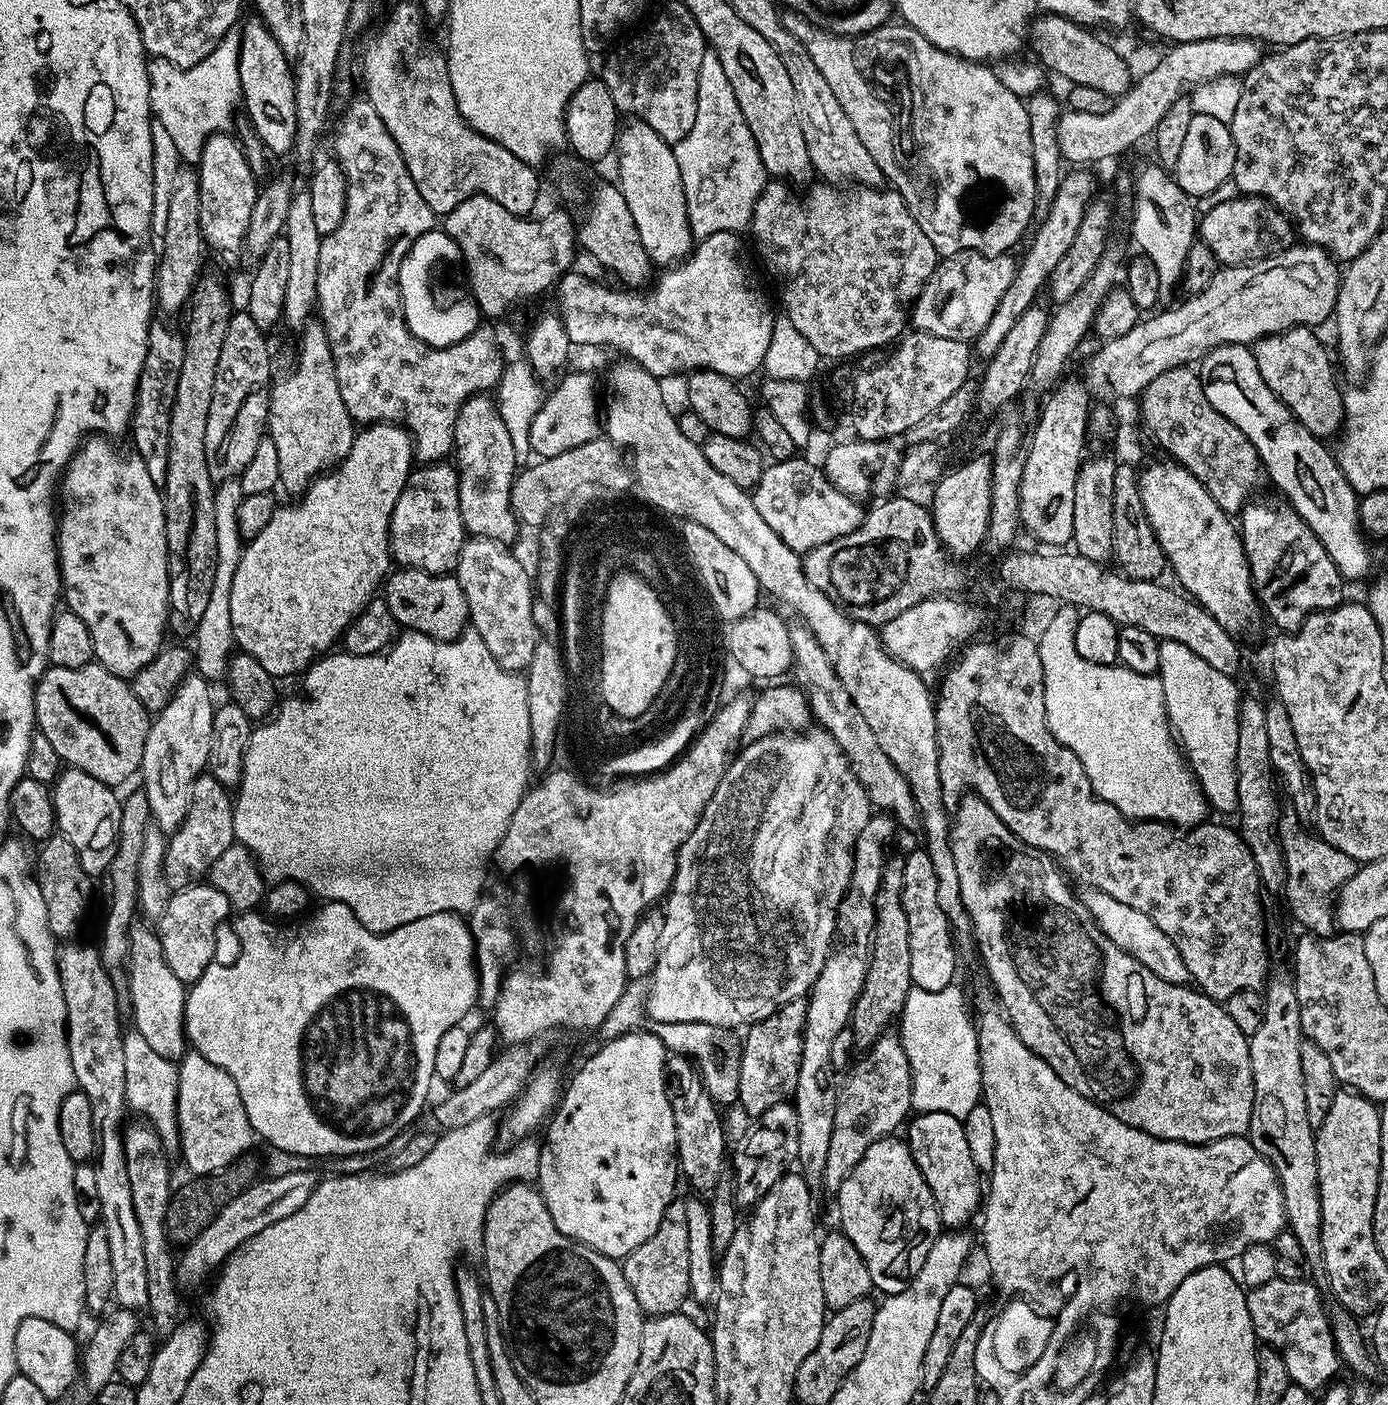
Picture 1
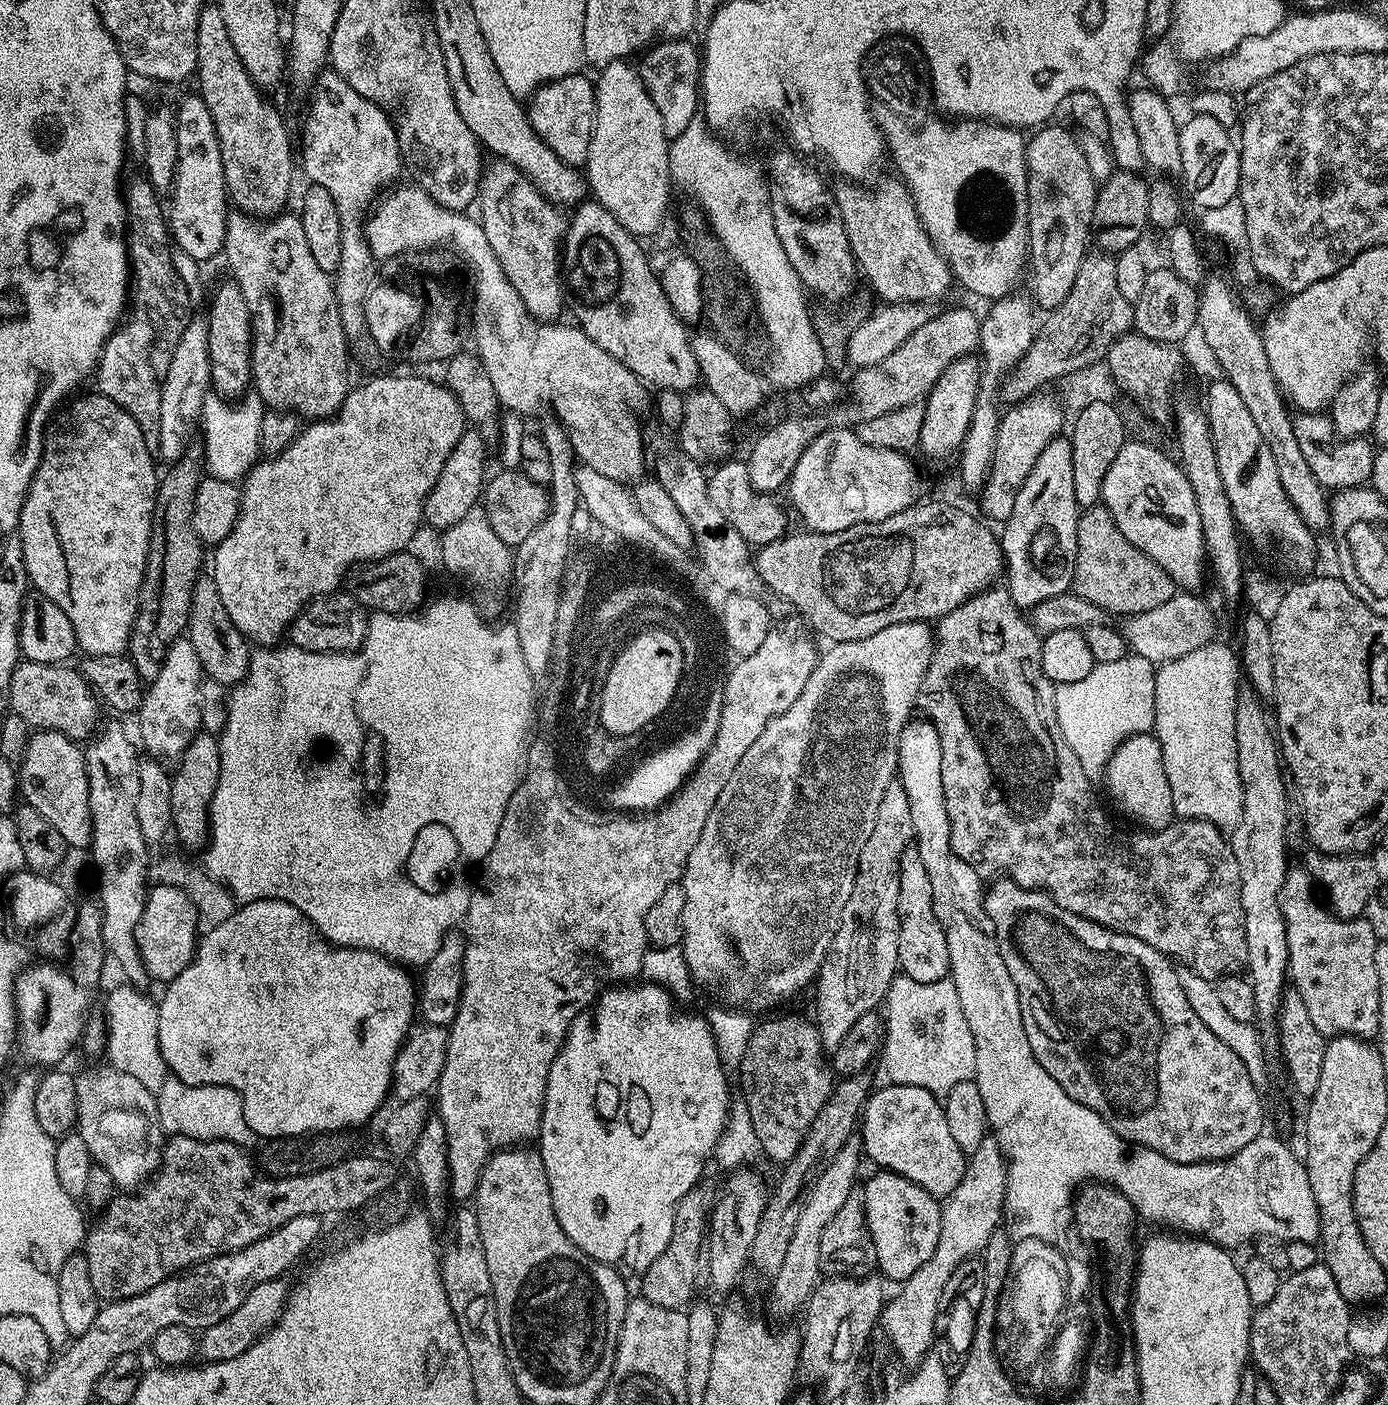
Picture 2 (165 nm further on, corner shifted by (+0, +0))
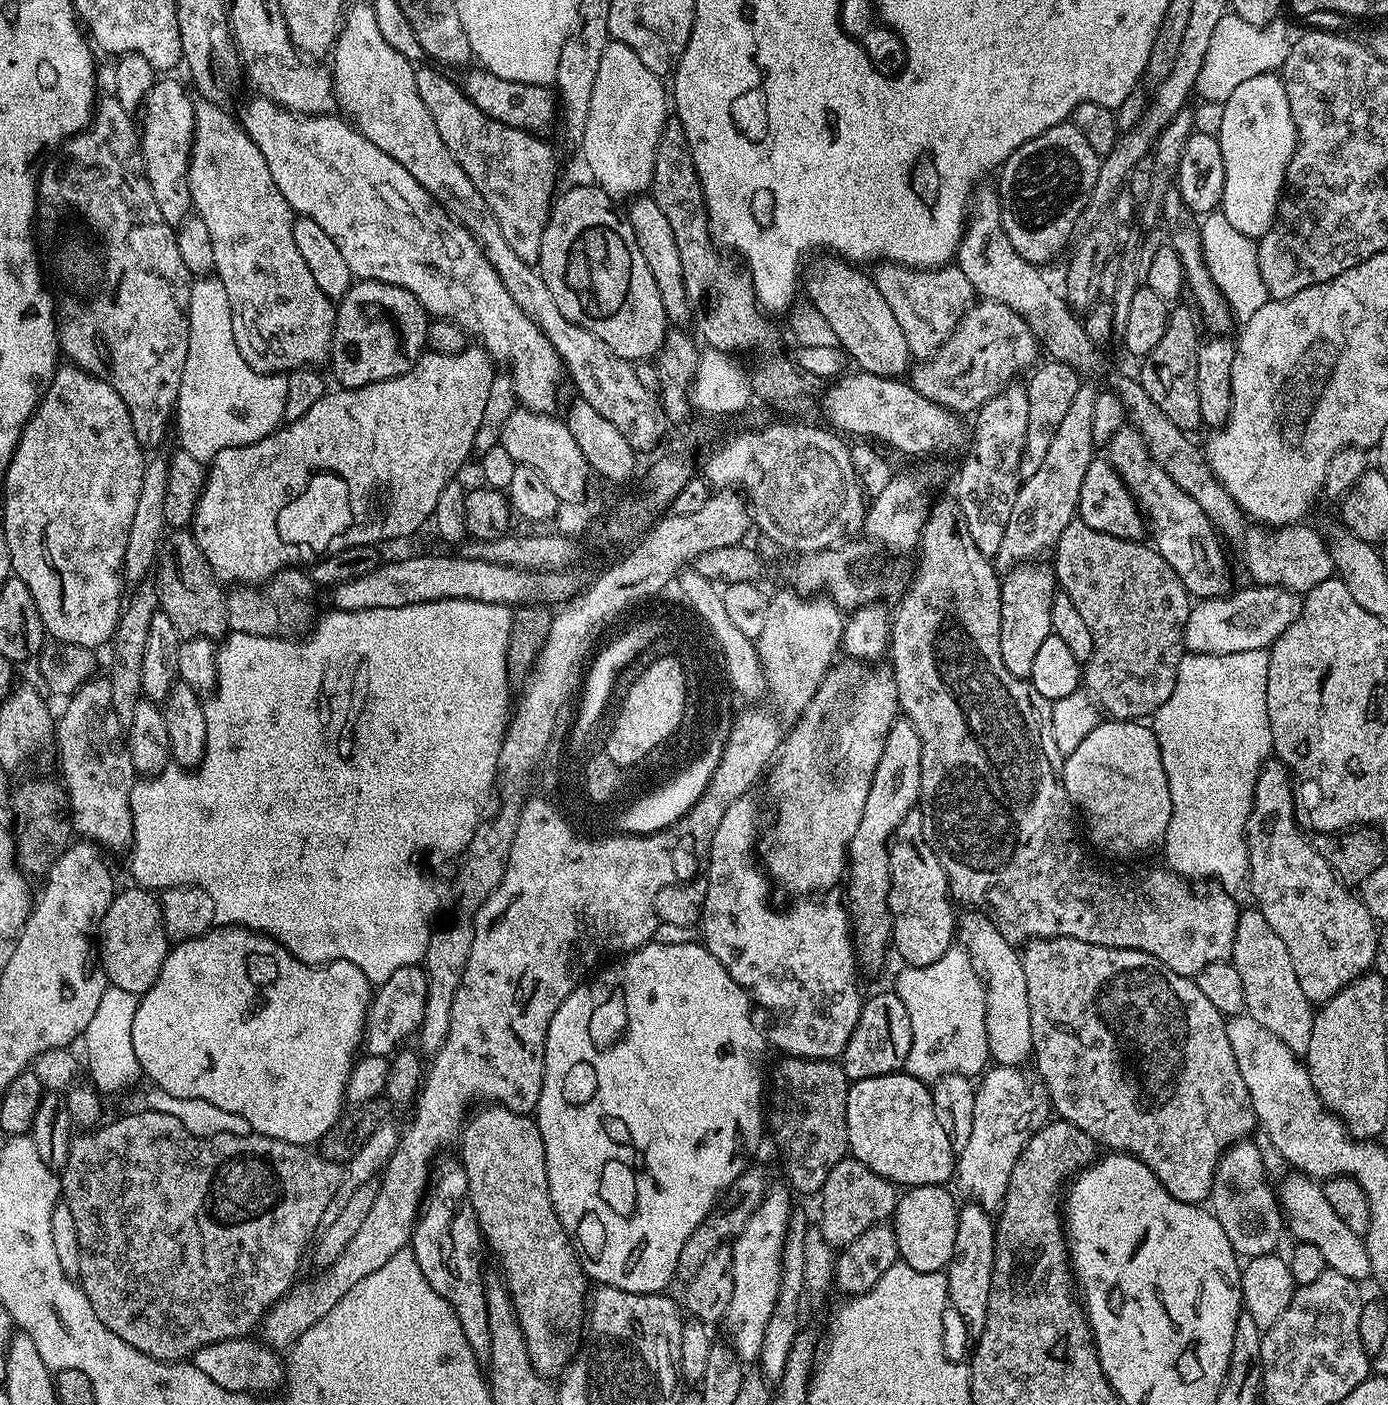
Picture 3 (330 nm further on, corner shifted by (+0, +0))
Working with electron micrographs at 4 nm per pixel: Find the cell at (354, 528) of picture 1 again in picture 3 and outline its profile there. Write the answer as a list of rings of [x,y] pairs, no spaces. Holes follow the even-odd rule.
[[[469,346],[458,354],[438,354],[428,350],[411,372],[361,388],[337,387],[336,392],[325,391],[324,396],[318,398],[318,402],[306,410],[306,414],[302,414],[302,418],[277,428],[258,442],[219,452],[207,465],[204,489],[190,525],[192,537],[198,542],[198,550],[206,554],[206,562],[210,562],[217,580],[228,586],[259,586],[284,568],[311,566],[330,554],[338,554],[338,550],[343,548],[363,544],[376,546],[379,540],[400,540],[403,536],[414,535],[424,523],[427,525],[431,521],[432,511],[434,506],[438,506],[442,490],[446,490],[449,482],[461,475],[460,467],[467,462],[468,455],[473,455],[478,426],[482,422],[482,413],[486,411],[486,398],[490,398],[490,382],[494,382],[497,374],[492,357],[483,347]]]

